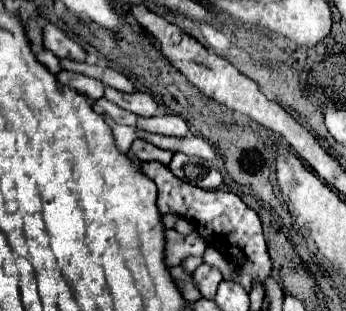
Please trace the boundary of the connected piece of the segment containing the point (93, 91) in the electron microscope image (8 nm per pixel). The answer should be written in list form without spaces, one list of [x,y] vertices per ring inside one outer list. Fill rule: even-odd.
[[[62,70],[60,74],[56,74],[56,78],[62,82],[62,86],[70,86],[76,92],[84,94],[90,100],[98,100],[104,96],[104,84],[96,78],[84,76],[84,74],[76,74],[76,72],[66,72]]]

